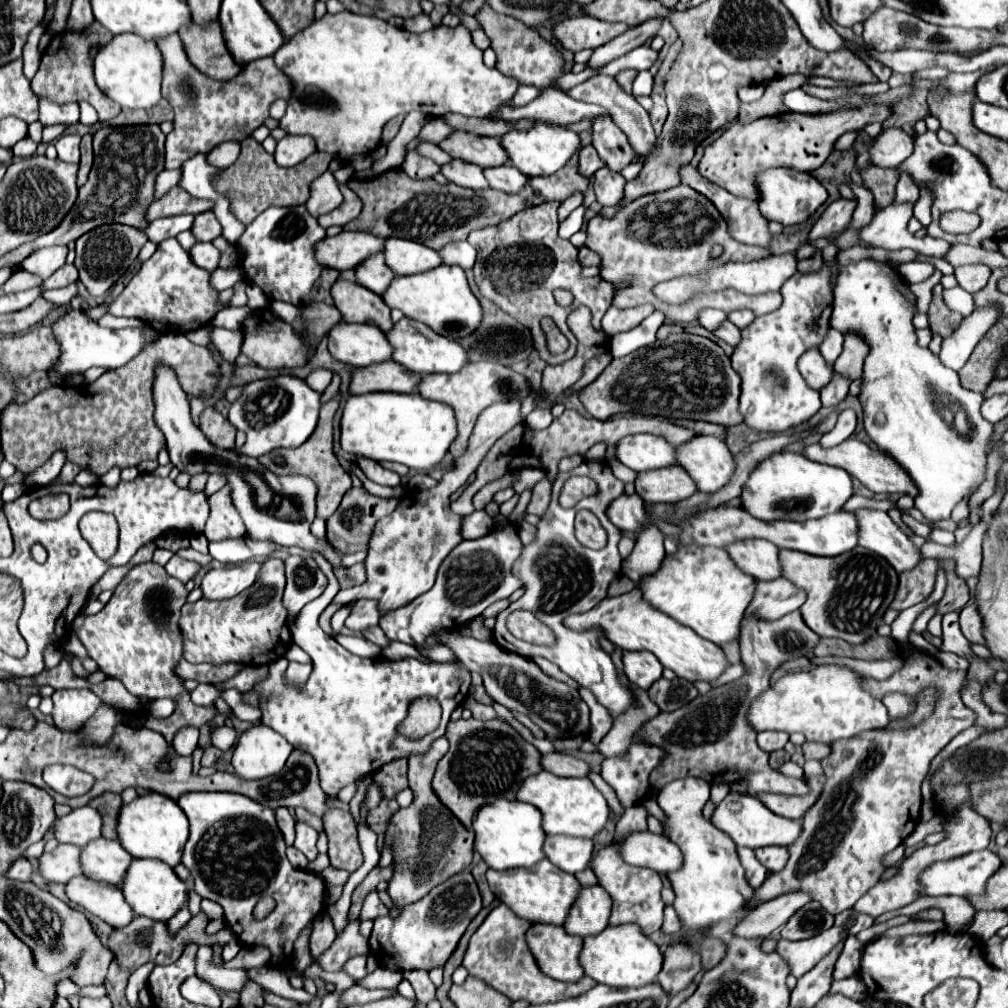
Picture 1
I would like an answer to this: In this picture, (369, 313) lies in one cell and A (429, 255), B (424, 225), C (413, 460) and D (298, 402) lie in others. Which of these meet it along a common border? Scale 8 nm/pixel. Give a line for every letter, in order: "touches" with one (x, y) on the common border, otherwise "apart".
A: apart
B: apart
C: apart
D: apart

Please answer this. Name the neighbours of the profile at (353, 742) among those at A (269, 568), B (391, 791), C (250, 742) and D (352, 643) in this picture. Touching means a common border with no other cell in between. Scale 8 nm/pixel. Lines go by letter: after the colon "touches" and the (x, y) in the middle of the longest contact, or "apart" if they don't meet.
A: touches (275, 661)
B: touches (388, 762)
C: touches (278, 733)
D: touches (352, 652)

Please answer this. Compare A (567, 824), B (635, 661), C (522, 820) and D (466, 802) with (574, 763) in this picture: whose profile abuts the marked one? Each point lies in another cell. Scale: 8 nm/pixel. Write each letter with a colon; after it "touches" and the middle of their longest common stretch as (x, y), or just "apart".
A: touches (564, 776)
B: apart
C: apart
D: touches (541, 763)

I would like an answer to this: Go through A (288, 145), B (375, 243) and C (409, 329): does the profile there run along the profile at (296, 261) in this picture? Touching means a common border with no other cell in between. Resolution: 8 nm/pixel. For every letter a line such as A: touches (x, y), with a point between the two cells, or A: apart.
A: apart
B: touches (315, 253)
C: apart

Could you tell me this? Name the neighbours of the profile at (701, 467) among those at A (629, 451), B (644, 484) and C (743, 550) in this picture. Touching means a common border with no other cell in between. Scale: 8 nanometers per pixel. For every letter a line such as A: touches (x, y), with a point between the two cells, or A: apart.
A: touches (678, 455)
B: touches (689, 474)
C: apart

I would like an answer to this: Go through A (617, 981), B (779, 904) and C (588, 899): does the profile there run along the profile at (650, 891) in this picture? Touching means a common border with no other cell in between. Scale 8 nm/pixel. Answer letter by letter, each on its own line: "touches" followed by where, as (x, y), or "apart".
A: touches (633, 924)
B: apart
C: touches (611, 901)

